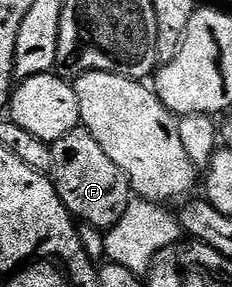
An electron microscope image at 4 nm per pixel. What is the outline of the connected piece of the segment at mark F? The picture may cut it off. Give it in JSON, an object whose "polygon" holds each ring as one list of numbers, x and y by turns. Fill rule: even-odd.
{"polygon":[[85,128,68,132,68,136,60,136,60,140,50,143,50,151,52,168,48,177,66,205,66,211,79,223,95,226,103,232,109,231,124,216,132,199,128,176,116,168,116,163]]}

